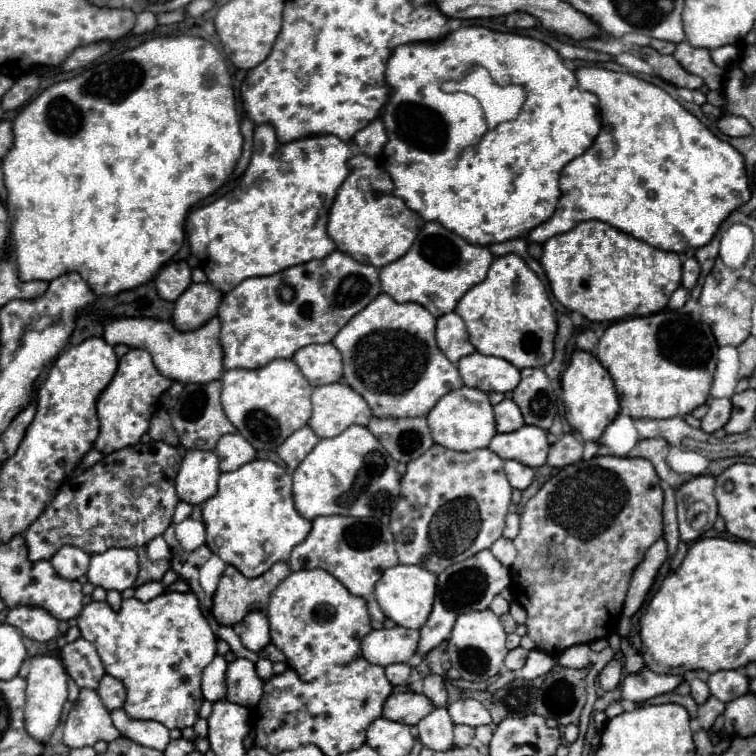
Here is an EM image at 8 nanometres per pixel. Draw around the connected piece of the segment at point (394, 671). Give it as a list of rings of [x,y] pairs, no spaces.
[[[390,664],[390,666],[386,666],[386,678],[392,686],[402,686],[408,682],[410,670],[412,668],[408,664]]]

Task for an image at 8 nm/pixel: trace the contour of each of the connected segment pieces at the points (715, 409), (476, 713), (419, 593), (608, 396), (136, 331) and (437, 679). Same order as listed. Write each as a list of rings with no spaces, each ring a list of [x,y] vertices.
[[[730,398],[712,400],[710,410],[702,418],[702,430],[708,432],[708,434],[712,434],[712,432],[724,428],[726,422],[730,420],[730,414],[732,414],[732,402],[730,402]]]
[[[458,700],[448,706],[448,714],[454,724],[466,724],[472,728],[492,724],[490,712],[478,700]]]
[[[398,564],[394,568],[388,568],[382,574],[382,578],[376,584],[374,598],[378,600],[382,612],[390,620],[394,620],[398,626],[418,630],[428,620],[428,614],[430,614],[432,602],[434,602],[434,594],[436,594],[436,574],[432,574],[430,570],[418,568],[418,566]]]
[[[574,352],[572,362],[562,374],[562,400],[566,408],[566,420],[568,424],[578,432],[578,436],[584,442],[596,442],[600,440],[606,426],[618,416],[620,404],[618,394],[614,388],[614,382],[606,368],[598,364],[598,360],[590,352]]]
[[[214,316],[208,320],[204,326],[190,330],[190,332],[180,332],[172,322],[156,320],[156,318],[106,318],[102,320],[104,326],[104,340],[110,346],[116,344],[126,344],[132,348],[144,348],[150,352],[156,368],[164,374],[170,376],[170,380],[176,382],[192,382],[192,384],[208,384],[212,380],[218,380],[224,372],[222,366],[222,346],[218,340],[220,334],[220,322]]]
[[[426,676],[426,680],[420,680],[410,685],[413,692],[424,694],[430,698],[434,708],[446,708],[448,706],[448,692],[444,688],[442,676]]]

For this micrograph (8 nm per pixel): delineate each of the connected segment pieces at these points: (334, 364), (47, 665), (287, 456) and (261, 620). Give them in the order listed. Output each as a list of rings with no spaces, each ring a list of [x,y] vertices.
[[[310,344],[300,348],[292,360],[312,386],[324,386],[342,378],[342,356],[332,344]]]
[[[36,654],[30,660],[30,674],[26,678],[28,688],[26,688],[26,730],[30,732],[30,736],[34,736],[36,740],[40,740],[42,744],[46,744],[54,732],[54,728],[58,726],[60,714],[62,714],[62,706],[68,698],[68,676],[64,670],[64,664],[58,656],[50,656],[50,654]]]
[[[304,426],[296,430],[286,442],[278,448],[278,456],[286,462],[290,470],[298,468],[298,464],[312,452],[312,448],[318,444],[318,436],[310,430],[310,426]]]
[[[250,612],[234,626],[242,644],[252,652],[262,652],[270,644],[270,626],[264,612]]]

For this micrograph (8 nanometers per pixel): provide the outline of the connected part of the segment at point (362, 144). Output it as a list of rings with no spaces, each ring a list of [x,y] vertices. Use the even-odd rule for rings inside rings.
[[[380,118],[372,120],[366,128],[362,128],[356,136],[354,136],[354,142],[358,144],[358,148],[372,156],[372,158],[378,158],[382,154],[382,148],[386,144],[386,128],[384,128],[384,122]]]

